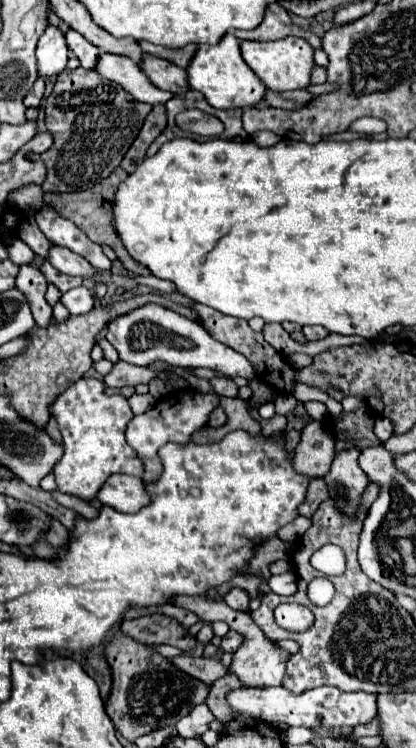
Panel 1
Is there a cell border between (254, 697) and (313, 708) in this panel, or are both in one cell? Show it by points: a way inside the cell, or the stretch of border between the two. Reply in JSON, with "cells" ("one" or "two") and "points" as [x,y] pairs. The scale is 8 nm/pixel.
{"cells":"one","points":[[266,703]]}

